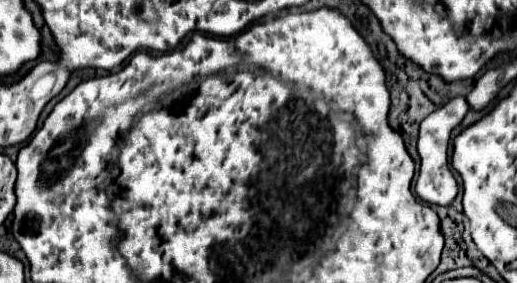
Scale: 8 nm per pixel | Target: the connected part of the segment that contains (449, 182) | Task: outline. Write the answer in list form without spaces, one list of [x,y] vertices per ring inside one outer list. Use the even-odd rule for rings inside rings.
[[[455,96],[453,100],[449,100],[447,104],[443,104],[441,108],[433,110],[419,126],[419,140],[417,140],[417,150],[421,156],[421,168],[419,168],[419,178],[417,178],[417,196],[429,204],[439,204],[439,206],[449,206],[457,192],[459,192],[459,184],[455,180],[455,176],[449,170],[447,164],[447,146],[449,146],[449,136],[451,130],[463,120],[463,116],[467,114],[469,104],[463,96]]]

